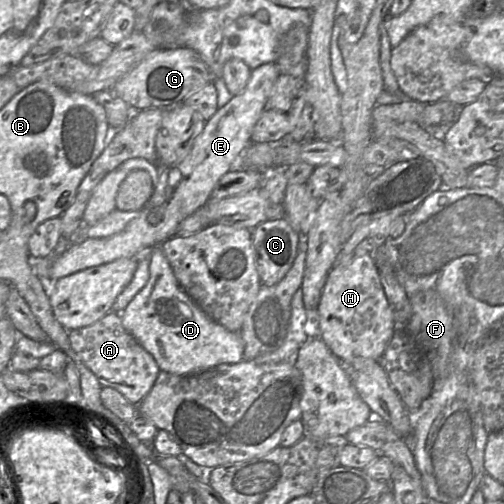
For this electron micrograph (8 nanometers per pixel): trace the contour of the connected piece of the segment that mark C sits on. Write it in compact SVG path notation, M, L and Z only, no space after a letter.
M286 218L267 220L252 229L256 268L262 284L280 282L297 256L302 236Z

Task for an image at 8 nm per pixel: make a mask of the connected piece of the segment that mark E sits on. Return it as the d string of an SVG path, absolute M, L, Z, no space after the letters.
M275 62L262 64L251 71L251 76L245 89L234 95L233 98L206 121L205 127L195 139L190 153L177 165L157 166L159 182L154 192L139 211L139 216L131 220L120 232L104 238L84 238L79 242L73 242L61 255L57 256L50 267L50 280L52 282L71 275L89 267L106 264L119 258L137 258L149 251L154 246L160 246L165 240L174 236L179 224L188 216L194 214L210 199L211 193L219 179L232 167L238 166L241 153L252 143L253 128L262 112L268 107L268 99L280 73Z

